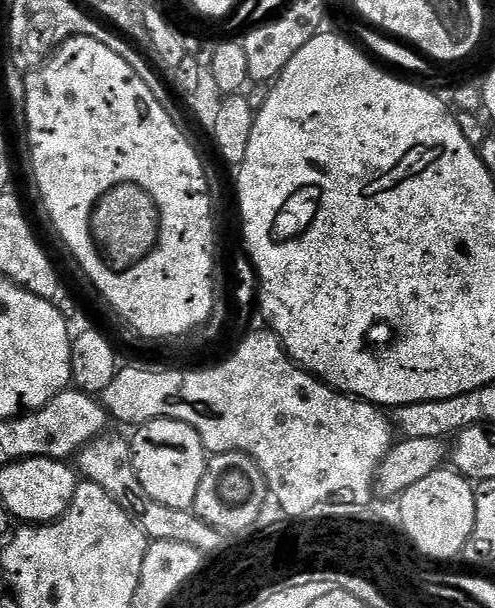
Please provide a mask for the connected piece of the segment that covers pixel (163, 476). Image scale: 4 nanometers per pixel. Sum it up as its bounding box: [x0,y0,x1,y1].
[131,418,207,509]

